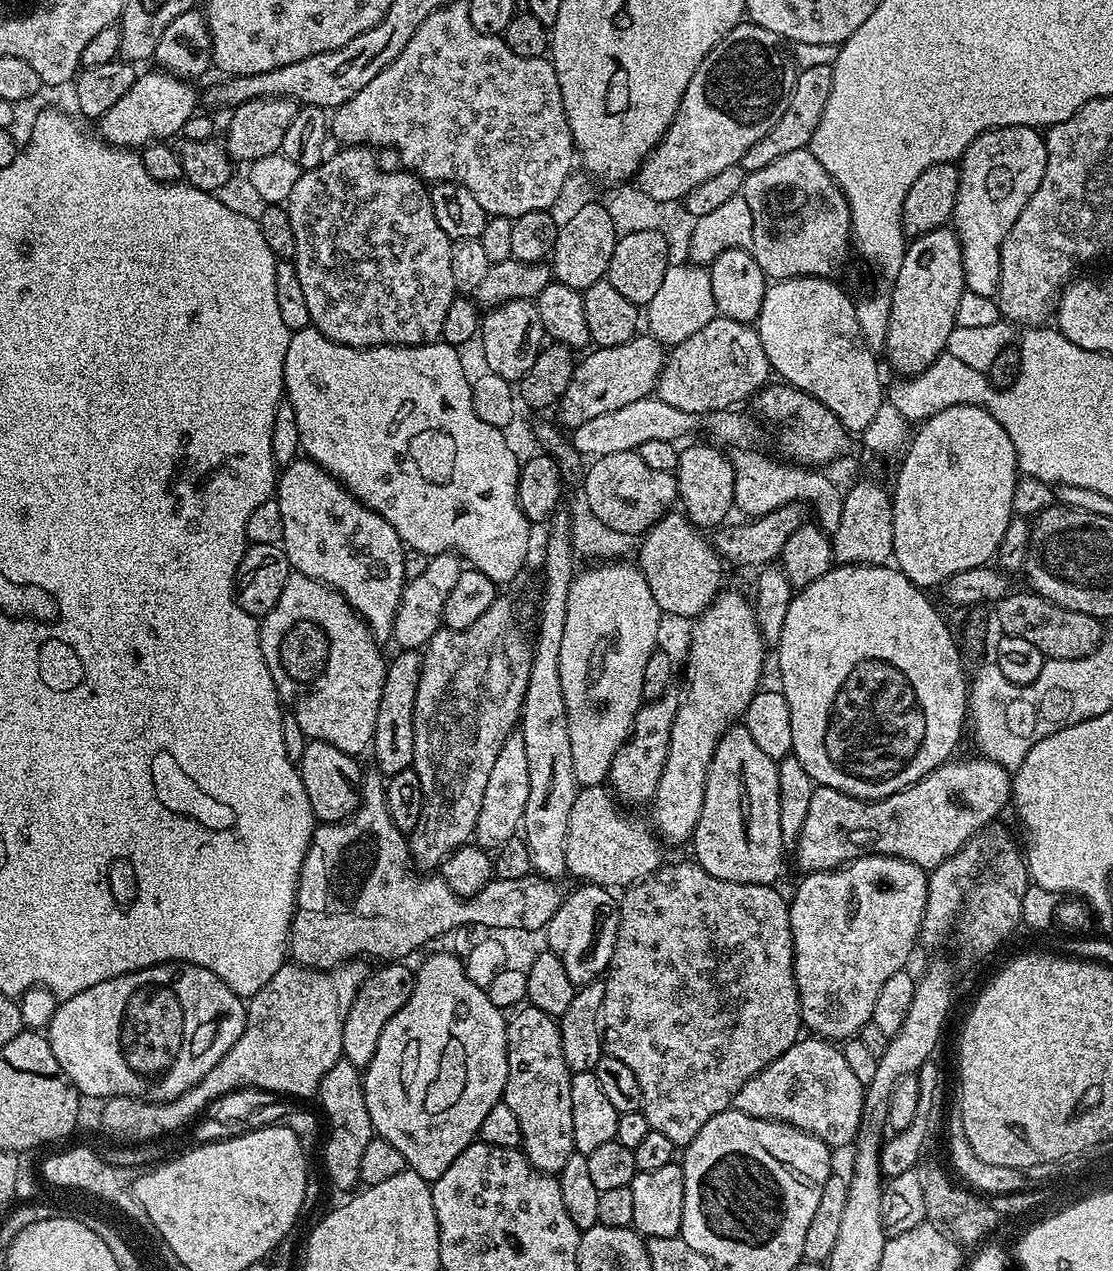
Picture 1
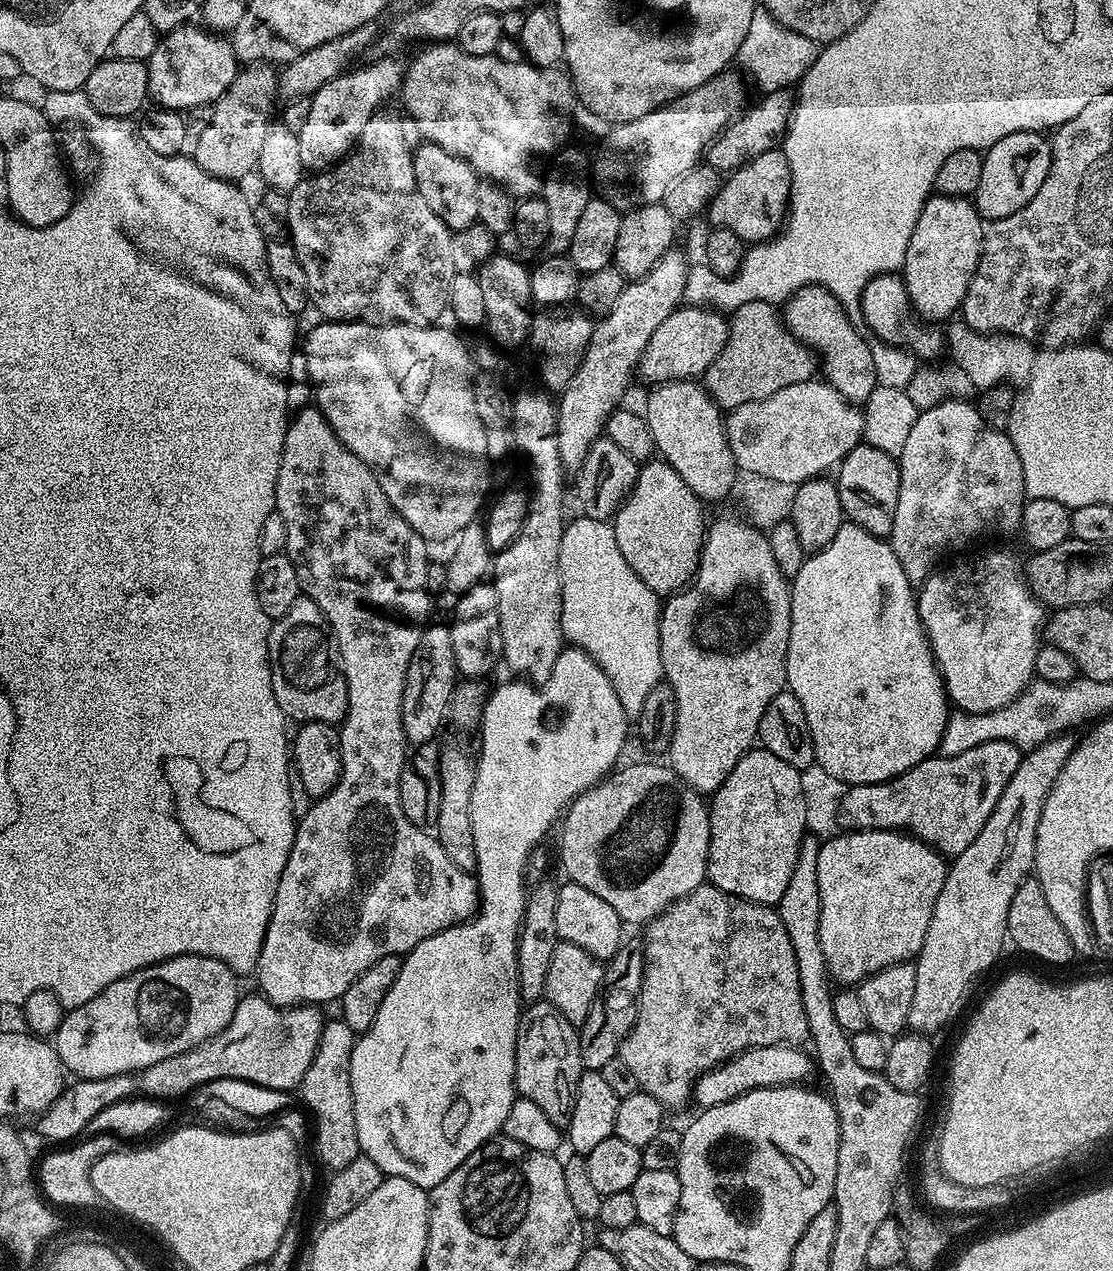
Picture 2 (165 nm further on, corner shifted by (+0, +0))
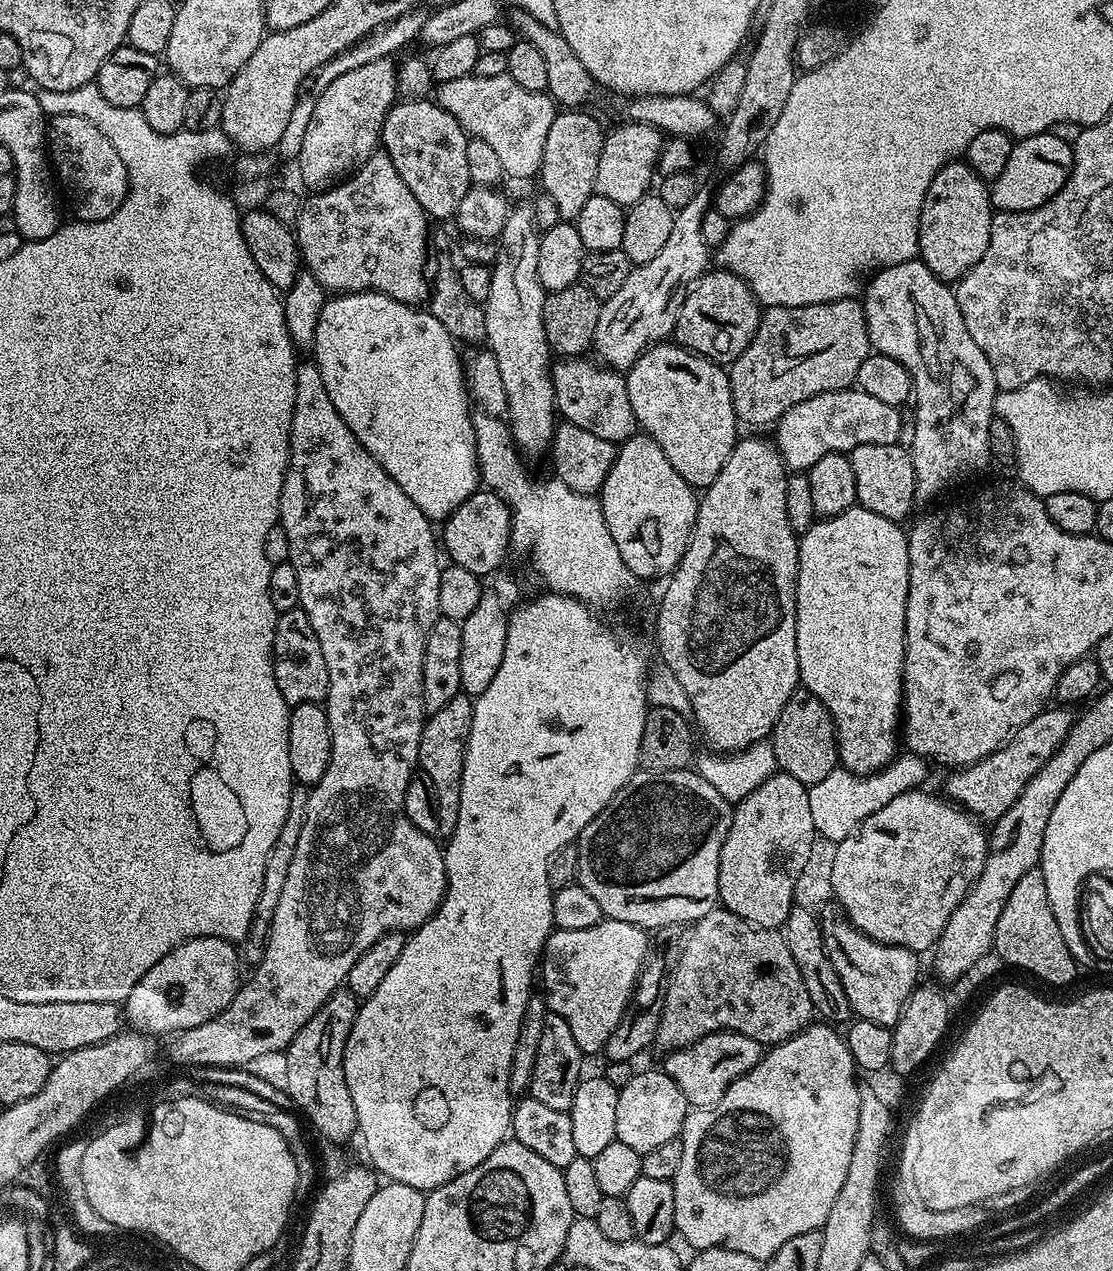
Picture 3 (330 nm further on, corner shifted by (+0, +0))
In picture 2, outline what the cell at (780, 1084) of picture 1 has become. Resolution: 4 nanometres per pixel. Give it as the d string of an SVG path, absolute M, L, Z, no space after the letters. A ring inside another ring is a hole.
M775 1044L774 1046L758 1046L757 1048L747 1048L745 1052L740 1052L736 1056L732 1056L724 1063L716 1065L716 1067L706 1070L697 1078L695 1084L692 1085L692 1100L700 1103L701 1109L713 1108L714 1106L722 1106L722 1102L730 1102L734 1098L738 1098L742 1094L746 1094L750 1090L758 1090L759 1088L777 1088L783 1084L799 1085L808 1075L811 1074L812 1068L814 1072L814 1060L811 1055L804 1053L805 1049L800 1046L787 1044Z

